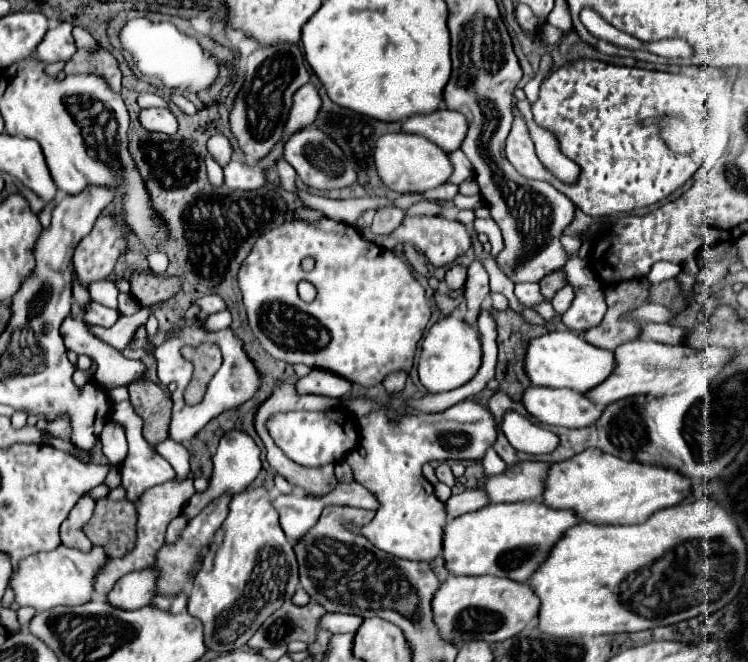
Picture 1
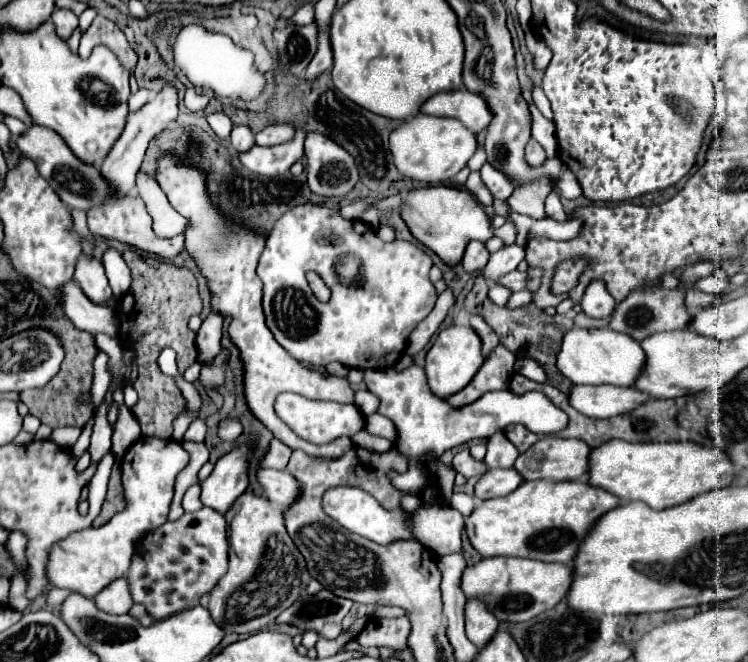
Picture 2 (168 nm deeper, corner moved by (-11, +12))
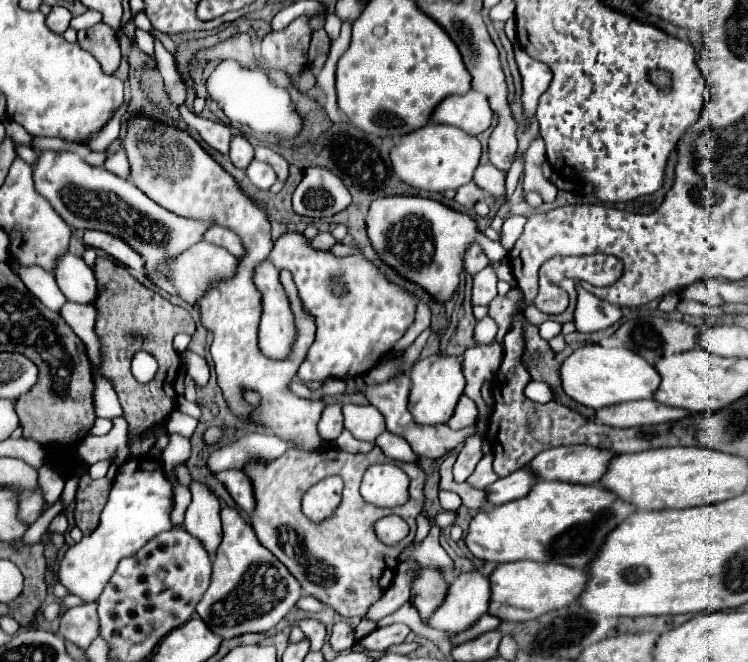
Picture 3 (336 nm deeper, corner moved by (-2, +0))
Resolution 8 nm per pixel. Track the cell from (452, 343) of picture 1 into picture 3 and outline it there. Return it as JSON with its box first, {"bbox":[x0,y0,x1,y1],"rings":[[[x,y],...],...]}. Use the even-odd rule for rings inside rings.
{"bbox":[409,354,465,426],"rings":[[[431,354],[431,356],[415,362],[409,376],[413,382],[411,394],[409,394],[409,410],[415,418],[415,422],[427,424],[427,426],[447,422],[455,410],[459,396],[463,394],[463,388],[465,388],[465,376],[463,376],[463,366],[461,366],[459,358]]]}

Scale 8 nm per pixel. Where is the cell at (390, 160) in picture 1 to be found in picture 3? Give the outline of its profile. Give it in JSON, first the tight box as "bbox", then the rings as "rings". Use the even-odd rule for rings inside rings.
{"bbox":[391,122,481,192],"rings":[[[433,122],[419,128],[419,132],[409,132],[407,136],[401,136],[399,144],[395,144],[391,150],[391,166],[395,168],[399,180],[427,192],[457,190],[463,184],[471,182],[479,158],[481,142],[475,136],[469,136],[467,132],[461,132],[455,126]]]}

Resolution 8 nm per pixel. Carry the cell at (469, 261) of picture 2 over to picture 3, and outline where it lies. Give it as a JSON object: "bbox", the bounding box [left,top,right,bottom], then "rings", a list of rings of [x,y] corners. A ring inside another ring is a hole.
{"bbox":[463,244,489,276],"rings":[[[473,244],[473,246],[467,248],[465,258],[463,258],[463,268],[465,268],[467,274],[475,276],[475,274],[481,272],[487,264],[489,264],[489,260],[487,260],[487,256],[483,254],[483,250],[481,250],[477,244]]]}

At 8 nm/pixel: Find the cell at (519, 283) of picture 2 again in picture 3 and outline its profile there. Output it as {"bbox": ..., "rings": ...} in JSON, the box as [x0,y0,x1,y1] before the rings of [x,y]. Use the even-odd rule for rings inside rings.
{"bbox":[473,266,497,306],"rings":[[[491,266],[483,268],[473,276],[473,304],[489,306],[489,302],[497,296],[497,276]]]}

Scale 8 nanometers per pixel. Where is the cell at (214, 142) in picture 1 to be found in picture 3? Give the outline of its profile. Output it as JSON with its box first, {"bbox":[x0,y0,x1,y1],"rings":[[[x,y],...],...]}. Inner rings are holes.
{"bbox":[229,134,253,168],"rings":[[[237,134],[231,140],[231,150],[229,150],[229,158],[237,168],[247,168],[249,162],[253,160],[253,146],[249,144],[249,140],[243,134]]]}

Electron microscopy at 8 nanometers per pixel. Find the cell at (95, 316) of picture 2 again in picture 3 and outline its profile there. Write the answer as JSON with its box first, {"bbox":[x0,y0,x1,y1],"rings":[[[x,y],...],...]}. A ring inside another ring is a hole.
{"bbox":[15,268,67,312],"rings":[[[15,268],[15,272],[19,274],[19,278],[23,280],[23,284],[29,288],[29,292],[39,298],[47,308],[59,312],[59,308],[63,308],[63,304],[67,302],[67,298],[63,296],[63,292],[59,290],[55,276],[43,268]]]}

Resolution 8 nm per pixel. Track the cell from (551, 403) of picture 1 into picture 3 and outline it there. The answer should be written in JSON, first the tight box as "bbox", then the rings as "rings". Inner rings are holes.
{"bbox":[595,400,687,428],"rings":[[[637,400],[613,404],[611,408],[599,408],[595,412],[595,420],[613,428],[631,428],[631,426],[647,426],[647,424],[663,424],[671,420],[681,420],[687,416],[685,410],[663,406],[655,400]]]}

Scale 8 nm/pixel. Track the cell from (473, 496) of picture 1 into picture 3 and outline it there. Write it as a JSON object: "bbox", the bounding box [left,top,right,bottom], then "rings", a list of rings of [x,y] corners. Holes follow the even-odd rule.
{"bbox":[485,468,537,506],"rings":[[[527,468],[515,470],[513,474],[499,478],[497,482],[493,482],[491,486],[485,488],[487,502],[491,506],[501,506],[501,504],[507,504],[511,500],[523,498],[531,490],[533,482],[537,482],[537,478]]]}

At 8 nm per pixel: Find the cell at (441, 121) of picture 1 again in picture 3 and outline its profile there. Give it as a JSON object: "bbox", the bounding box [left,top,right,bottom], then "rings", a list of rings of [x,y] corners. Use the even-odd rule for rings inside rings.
{"bbox":[431,90,493,136],"rings":[[[471,90],[463,96],[449,96],[443,100],[443,104],[439,104],[439,108],[431,114],[431,122],[451,124],[471,136],[477,136],[491,126],[493,112],[485,96]]]}

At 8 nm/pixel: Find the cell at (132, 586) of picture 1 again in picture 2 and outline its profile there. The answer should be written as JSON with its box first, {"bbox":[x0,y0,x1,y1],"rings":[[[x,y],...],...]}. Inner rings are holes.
{"bbox":[94,578,132,614],"rings":[[[124,578],[114,580],[94,596],[94,604],[98,610],[108,614],[126,614],[132,608],[132,596],[128,596],[128,584]]]}

